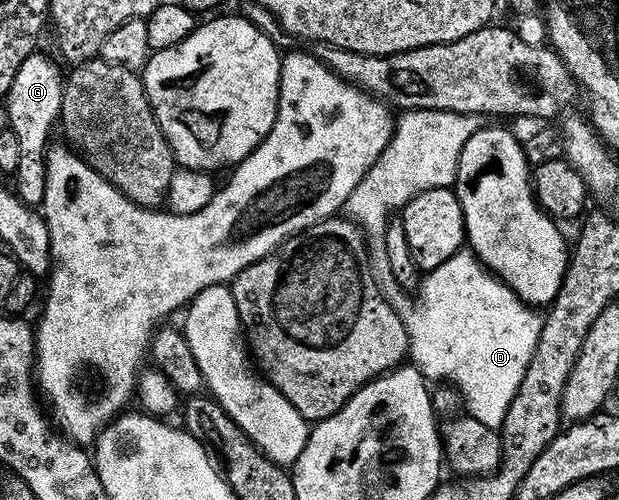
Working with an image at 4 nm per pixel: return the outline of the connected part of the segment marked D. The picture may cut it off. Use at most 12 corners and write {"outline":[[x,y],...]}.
{"outline":[[471,252],[428,271],[412,365],[498,431],[544,317]]}

